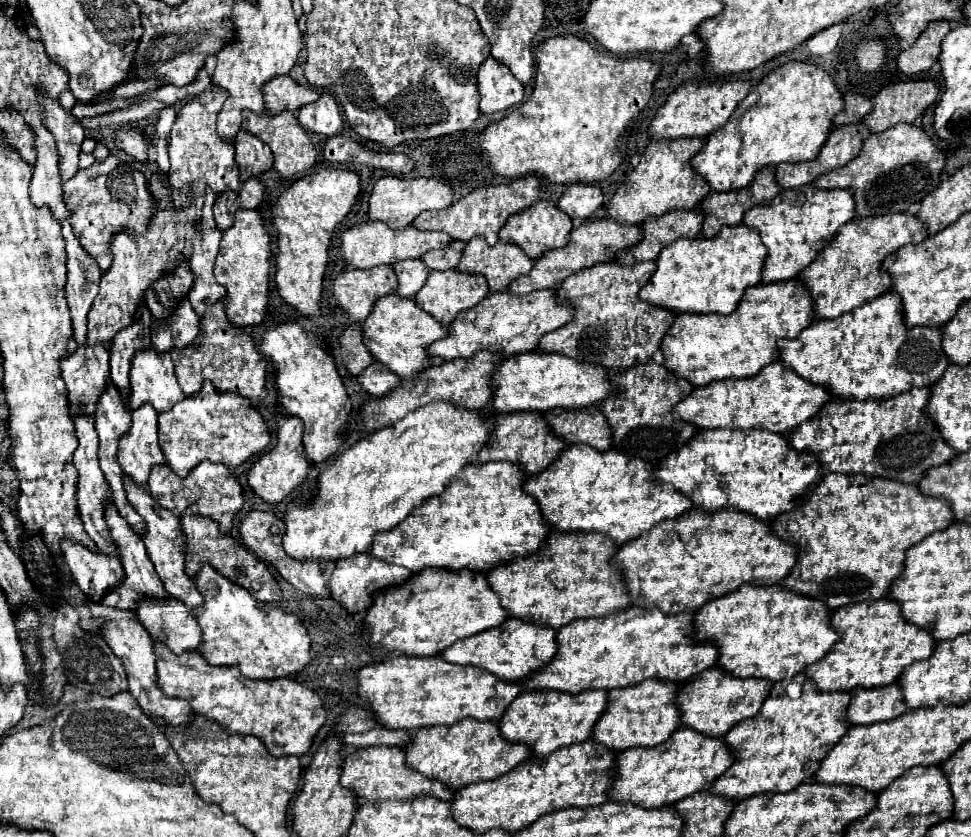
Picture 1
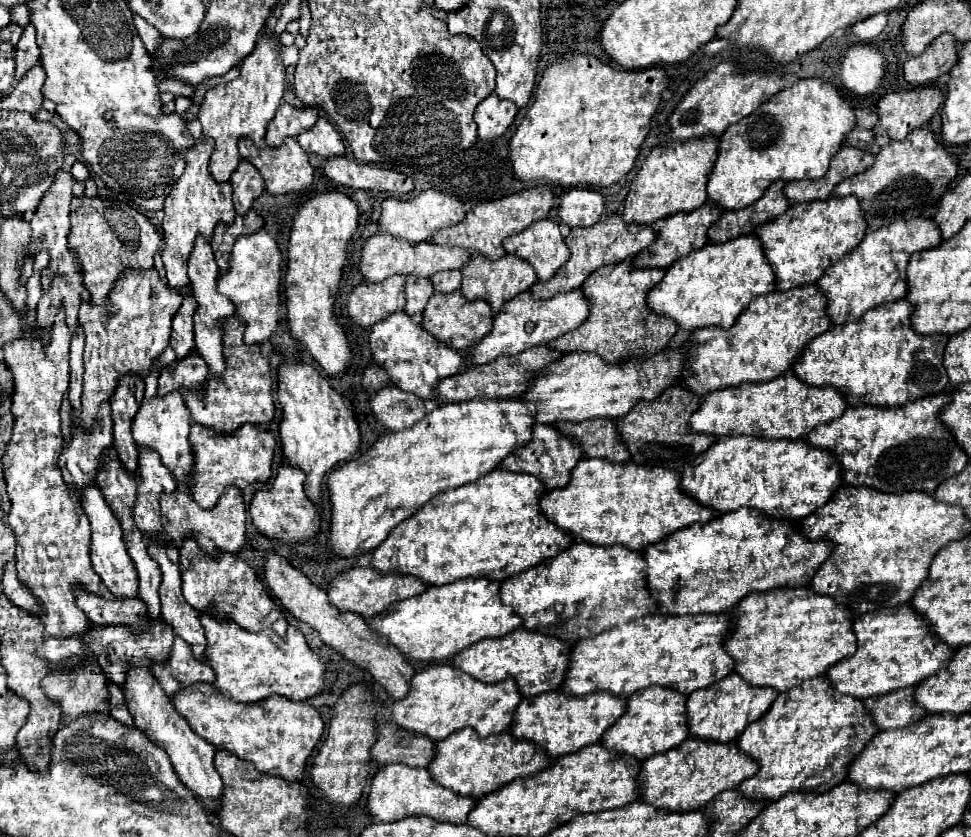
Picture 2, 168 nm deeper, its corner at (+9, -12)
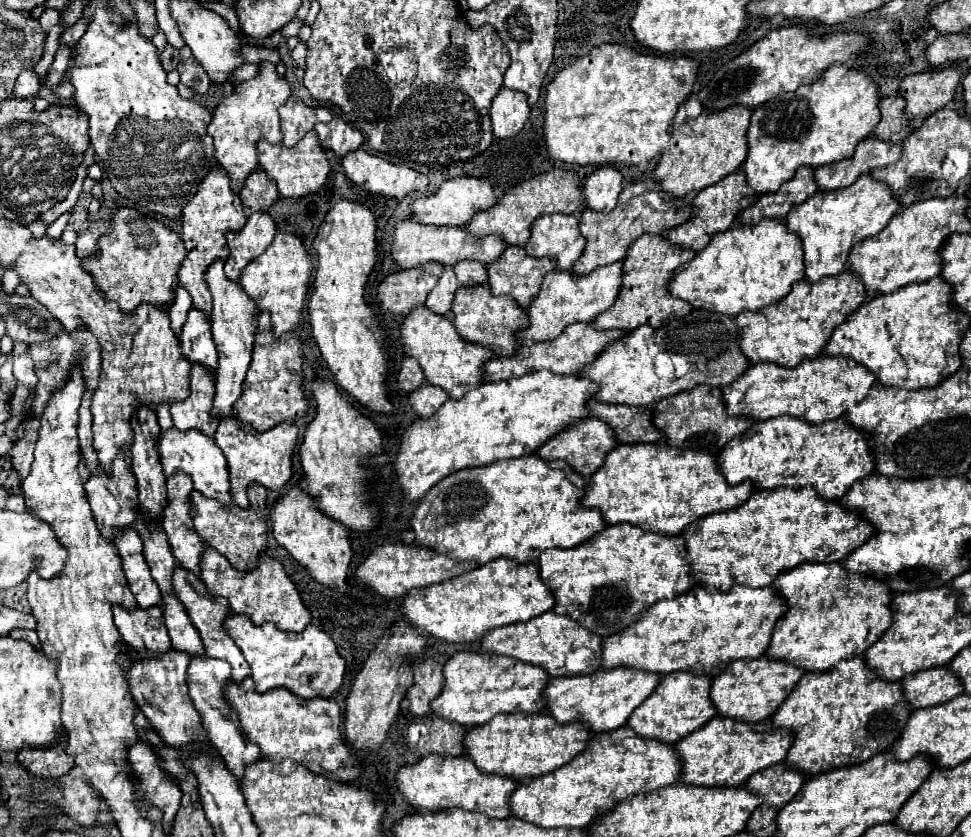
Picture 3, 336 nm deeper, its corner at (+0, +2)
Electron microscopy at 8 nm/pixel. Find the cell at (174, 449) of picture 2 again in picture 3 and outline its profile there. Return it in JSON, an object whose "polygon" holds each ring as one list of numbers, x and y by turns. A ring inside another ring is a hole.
{"polygon":[[170,428,170,430,162,432,160,442,158,442,158,452,160,452,166,476,176,474,176,472,184,472,192,478,194,490,198,490,206,498,214,498,214,500,222,502,224,506,234,506,232,494,228,494,228,464,226,464,226,458,222,454,222,450,208,436,204,436,198,430,180,432,180,430]]}

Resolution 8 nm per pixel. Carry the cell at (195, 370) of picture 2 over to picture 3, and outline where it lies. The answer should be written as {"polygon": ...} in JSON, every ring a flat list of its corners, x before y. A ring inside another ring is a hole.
{"polygon":[[192,366,190,378,190,396,184,402,170,406,174,426,182,432,200,430,214,440,218,422,210,416,214,400,214,376,202,366]]}

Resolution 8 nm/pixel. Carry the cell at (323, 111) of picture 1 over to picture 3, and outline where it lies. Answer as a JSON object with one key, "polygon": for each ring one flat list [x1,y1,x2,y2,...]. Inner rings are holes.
{"polygon":[[334,116,334,120,328,124,316,124,314,130,318,132,320,144,326,150,336,152,338,156,344,156,352,150,358,150,364,142,364,136,360,134,360,130,346,124,344,118,340,118,340,116]]}

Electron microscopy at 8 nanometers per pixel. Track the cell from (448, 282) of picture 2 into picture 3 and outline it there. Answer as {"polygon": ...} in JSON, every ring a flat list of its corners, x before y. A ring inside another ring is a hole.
{"polygon":[[472,260,458,262,454,266,454,272,456,272,458,282,462,286,480,286,480,284,484,286,484,284,488,284,488,270,480,262,472,262]]}

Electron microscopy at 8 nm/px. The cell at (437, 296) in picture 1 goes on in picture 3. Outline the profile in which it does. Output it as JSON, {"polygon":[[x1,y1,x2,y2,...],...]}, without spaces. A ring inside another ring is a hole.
{"polygon":[[466,286,456,292,454,304,452,304,452,322,462,338,474,344,482,344,490,350,494,350,496,356,510,356,516,354,520,348,520,342,516,338,516,332,526,330,528,326,528,314,522,310,512,298,508,296,492,296,490,286]]}

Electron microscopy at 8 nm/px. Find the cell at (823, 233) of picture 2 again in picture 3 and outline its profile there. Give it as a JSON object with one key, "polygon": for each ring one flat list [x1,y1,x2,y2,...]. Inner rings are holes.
{"polygon":[[870,174,860,176,852,186,840,190,820,190,806,202,794,206,786,216,788,230,796,232,804,244,804,264,806,278,818,282,824,276,836,276,850,268,848,254,854,244,878,234,898,212,900,202,894,198,892,190,874,180]]}

